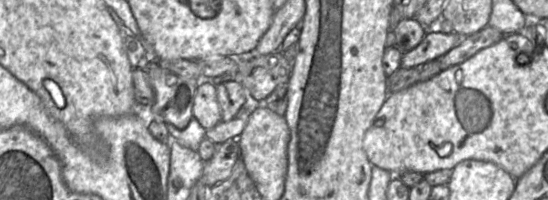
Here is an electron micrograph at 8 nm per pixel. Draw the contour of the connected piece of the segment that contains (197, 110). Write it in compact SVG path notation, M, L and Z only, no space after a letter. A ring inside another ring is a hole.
M201 80L195 93L193 117L206 130L222 121L216 86L208 80Z

